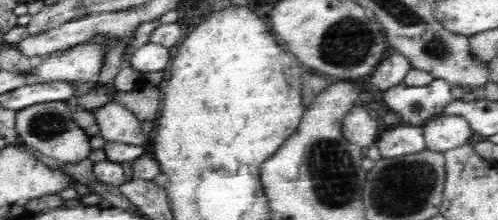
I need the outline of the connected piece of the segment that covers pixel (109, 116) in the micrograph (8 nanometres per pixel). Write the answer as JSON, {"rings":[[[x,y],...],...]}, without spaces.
{"rings":[[[114,101],[92,110],[100,137],[105,143],[136,144],[142,146],[149,138],[141,129],[141,122]]]}

